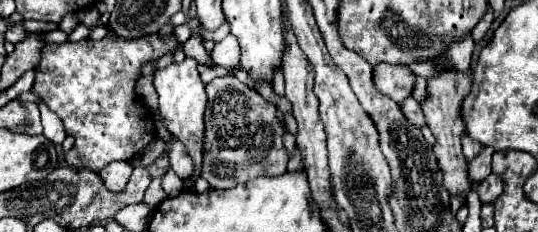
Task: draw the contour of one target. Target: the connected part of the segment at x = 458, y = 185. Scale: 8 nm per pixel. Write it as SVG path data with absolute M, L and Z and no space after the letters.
M441 72L435 78L431 78L427 84L429 84L429 98L421 106L427 116L427 126L433 130L433 134L437 138L435 154L437 154L437 162L443 170L445 188L451 192L451 196L469 194L471 184L467 180L467 164L465 164L465 156L461 152L461 136L465 132L465 122L461 120L461 104L471 90L471 78L465 78L465 74Z

